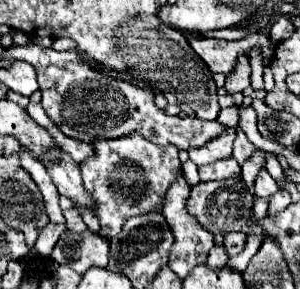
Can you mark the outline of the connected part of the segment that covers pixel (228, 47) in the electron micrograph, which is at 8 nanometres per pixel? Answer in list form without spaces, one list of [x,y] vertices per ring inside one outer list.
[[[249,33],[243,39],[237,41],[225,41],[225,39],[207,39],[207,37],[189,37],[189,45],[197,51],[197,55],[207,63],[207,67],[213,73],[233,73],[233,69],[237,67],[237,59],[239,55],[251,55],[251,51],[257,47],[261,57],[263,57],[263,65],[267,67],[271,63],[273,57],[273,49],[275,45],[269,41],[269,37],[265,33]]]

